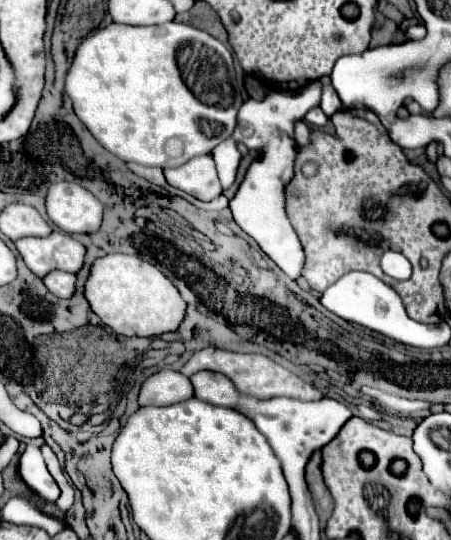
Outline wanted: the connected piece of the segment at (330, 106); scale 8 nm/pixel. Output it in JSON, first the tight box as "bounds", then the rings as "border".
{"bounds":[320,78,342,116],"border":[[[322,78],[320,80],[324,86],[322,86],[322,100],[320,100],[320,108],[324,110],[326,116],[332,116],[334,112],[340,110],[342,102],[338,100],[336,96],[336,90],[332,90],[332,84],[330,84],[330,78]]]}

